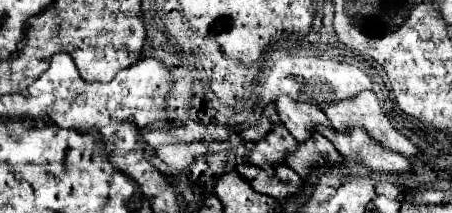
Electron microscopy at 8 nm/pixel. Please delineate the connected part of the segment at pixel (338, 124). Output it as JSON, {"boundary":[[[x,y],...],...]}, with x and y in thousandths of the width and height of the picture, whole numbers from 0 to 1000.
{"boundary":[[[799,427],[785,455],[728,484],[723,502],[715,502],[715,531],[737,577],[741,606],[759,606],[768,587],[799,577],[799,587],[808,587],[816,634],[825,653],[834,653],[838,671],[847,671],[852,690],[861,690],[896,737],[914,737],[927,718],[927,700],[896,634],[887,634],[861,577],[861,559],[847,540],[834,446],[825,427]]]}

